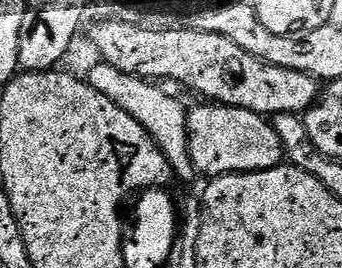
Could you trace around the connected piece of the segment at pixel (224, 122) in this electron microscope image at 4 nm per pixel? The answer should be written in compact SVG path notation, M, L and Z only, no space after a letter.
M202 104L187 113L187 132L190 138L190 158L193 169L206 174L207 179L219 178L225 174L251 174L257 170L271 170L284 158L284 149L280 136L273 125L263 115L241 110L238 106L221 104Z

